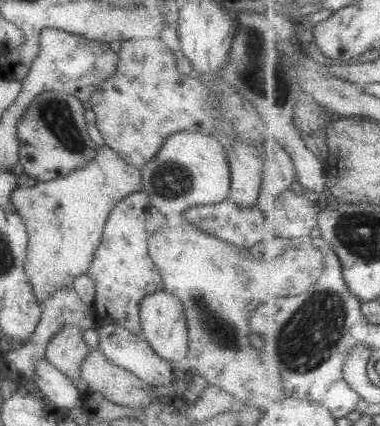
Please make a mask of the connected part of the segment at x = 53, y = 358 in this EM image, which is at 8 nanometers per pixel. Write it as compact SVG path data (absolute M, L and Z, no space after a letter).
M65 325L51 335L46 344L44 358L67 379L81 381L80 367L91 351L81 336L82 330L75 325Z

